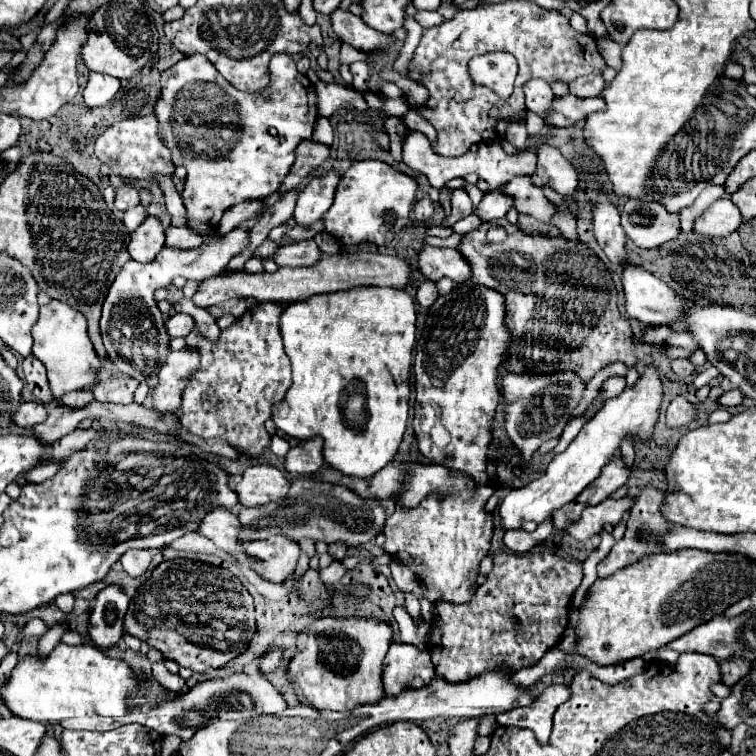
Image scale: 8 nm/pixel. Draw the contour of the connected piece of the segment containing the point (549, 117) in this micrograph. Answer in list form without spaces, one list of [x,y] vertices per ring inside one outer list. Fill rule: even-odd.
[[[561,95],[553,99],[553,109],[543,117],[545,125],[553,127],[571,127],[577,121],[585,119],[593,111],[601,111],[605,107],[605,101],[601,97],[597,99],[579,99],[575,95]]]

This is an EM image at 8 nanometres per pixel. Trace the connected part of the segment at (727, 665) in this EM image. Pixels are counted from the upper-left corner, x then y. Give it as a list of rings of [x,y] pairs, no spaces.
[[[727,659],[721,663],[721,683],[723,685],[735,685],[743,675],[747,675],[751,669],[751,663],[745,659]]]

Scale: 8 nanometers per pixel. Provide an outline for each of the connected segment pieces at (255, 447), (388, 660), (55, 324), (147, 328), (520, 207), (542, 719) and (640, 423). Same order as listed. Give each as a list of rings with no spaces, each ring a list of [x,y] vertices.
[[[259,303],[253,309],[245,311],[241,317],[237,317],[237,321],[229,329],[223,329],[217,343],[207,341],[197,329],[193,329],[185,337],[185,347],[197,351],[201,357],[199,369],[189,377],[189,385],[183,391],[183,403],[179,409],[181,423],[185,429],[189,429],[189,433],[201,439],[231,443],[231,447],[237,447],[239,453],[249,459],[259,459],[267,453],[271,445],[271,435],[265,429],[265,421],[271,417],[273,405],[279,403],[291,387],[291,363],[279,337],[281,311],[285,311],[285,307],[277,307],[277,303]]]
[[[391,643],[383,659],[383,689],[385,695],[397,695],[407,687],[413,677],[421,677],[425,683],[433,679],[435,669],[429,651],[419,651],[413,645]]]
[[[53,299],[51,303],[41,307],[39,319],[33,325],[31,335],[33,335],[31,353],[45,365],[49,389],[55,399],[59,399],[67,391],[89,389],[95,385],[101,361],[93,349],[91,339],[87,337],[87,321],[79,311]]]
[[[241,225],[217,239],[209,239],[209,243],[203,243],[197,249],[175,249],[175,247],[163,247],[153,263],[137,263],[127,261],[119,275],[115,277],[105,303],[103,303],[103,317],[101,317],[101,337],[105,343],[105,349],[113,361],[113,365],[129,375],[139,379],[141,383],[147,383],[151,389],[157,385],[157,375],[161,365],[165,363],[169,355],[169,335],[165,333],[165,317],[159,311],[157,303],[153,301],[153,293],[159,287],[167,287],[175,275],[191,277],[193,281],[205,281],[209,277],[219,275],[225,271],[229,261],[239,255],[249,245],[249,227]]]
[[[515,177],[505,187],[501,187],[501,193],[513,197],[515,209],[519,213],[527,213],[545,223],[549,223],[553,219],[553,213],[555,213],[553,203],[547,201],[545,195],[541,193],[541,189],[537,189],[531,183],[531,177]]]
[[[551,685],[545,689],[543,695],[539,695],[533,701],[533,707],[517,707],[517,711],[511,711],[507,715],[497,715],[497,723],[511,725],[511,727],[527,727],[535,733],[539,743],[545,743],[549,739],[549,733],[551,733],[553,713],[569,697],[571,697],[569,687]]]
[[[647,367],[645,375],[637,381],[633,389],[625,389],[619,397],[609,399],[597,415],[579,431],[579,435],[571,441],[571,445],[559,453],[551,463],[547,473],[543,473],[537,481],[531,481],[529,485],[521,489],[513,489],[505,495],[503,503],[499,505],[499,517],[505,529],[519,529],[525,521],[543,523],[551,517],[551,513],[565,503],[573,501],[591,481],[595,481],[601,473],[601,469],[615,457],[615,451],[619,451],[621,439],[631,433],[635,441],[645,441],[653,433],[653,425],[659,417],[659,405],[661,405],[661,381],[657,377],[655,367]]]

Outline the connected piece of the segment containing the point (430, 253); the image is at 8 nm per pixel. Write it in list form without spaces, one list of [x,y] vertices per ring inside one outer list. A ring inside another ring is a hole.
[[[423,247],[417,255],[417,269],[431,281],[449,277],[455,283],[461,283],[471,275],[471,267],[461,253],[447,247]]]

